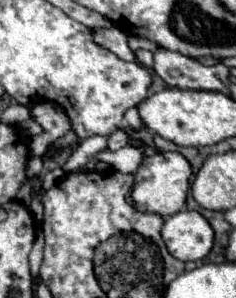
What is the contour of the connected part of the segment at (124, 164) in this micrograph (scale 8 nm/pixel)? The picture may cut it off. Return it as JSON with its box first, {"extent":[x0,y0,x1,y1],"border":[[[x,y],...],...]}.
{"extent":[74,145,142,173],"border":[[[126,145],[126,147],[118,149],[118,151],[100,151],[100,153],[94,153],[90,157],[90,161],[84,167],[76,169],[74,173],[92,171],[96,167],[96,163],[108,163],[108,165],[112,165],[120,173],[136,173],[138,165],[142,163],[142,149],[134,147],[134,145]]]}

